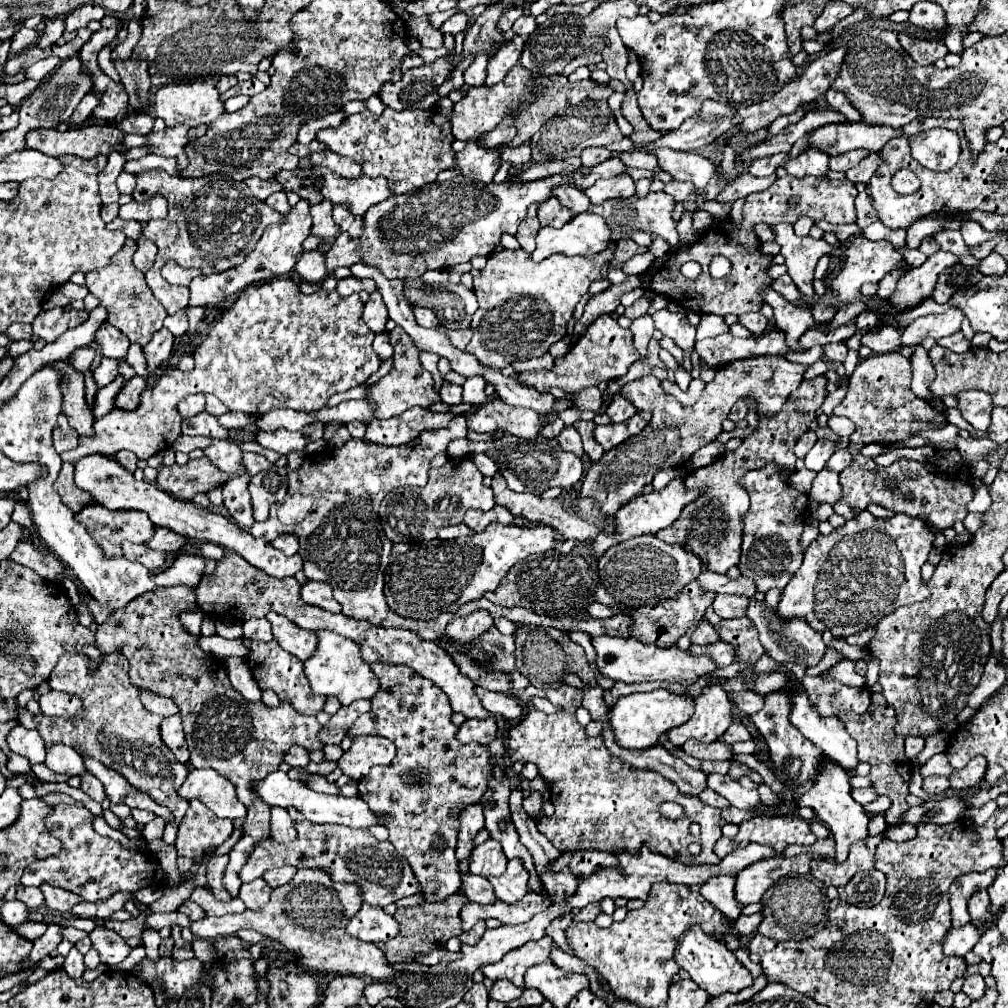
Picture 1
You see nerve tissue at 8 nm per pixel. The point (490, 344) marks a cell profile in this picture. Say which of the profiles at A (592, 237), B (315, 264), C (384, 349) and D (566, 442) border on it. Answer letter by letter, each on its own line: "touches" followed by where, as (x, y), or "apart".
A: touches (569, 255)
B: apart
C: apart
D: apart

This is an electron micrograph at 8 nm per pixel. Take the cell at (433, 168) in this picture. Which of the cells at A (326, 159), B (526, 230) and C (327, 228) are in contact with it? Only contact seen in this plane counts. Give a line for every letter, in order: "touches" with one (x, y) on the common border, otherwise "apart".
A: touches (345, 155)
B: apart
C: apart

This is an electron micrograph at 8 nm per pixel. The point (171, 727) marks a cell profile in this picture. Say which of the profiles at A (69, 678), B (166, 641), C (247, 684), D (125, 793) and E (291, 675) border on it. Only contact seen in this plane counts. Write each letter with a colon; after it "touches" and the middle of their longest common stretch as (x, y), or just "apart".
A: touches (166, 745)
B: touches (184, 736)
C: apart
D: apart
E: apart

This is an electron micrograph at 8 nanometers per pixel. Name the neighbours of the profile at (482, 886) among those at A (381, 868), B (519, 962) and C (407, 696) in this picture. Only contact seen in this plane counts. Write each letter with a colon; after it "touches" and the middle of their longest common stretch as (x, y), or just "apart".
A: apart
B: apart
C: touches (460, 883)

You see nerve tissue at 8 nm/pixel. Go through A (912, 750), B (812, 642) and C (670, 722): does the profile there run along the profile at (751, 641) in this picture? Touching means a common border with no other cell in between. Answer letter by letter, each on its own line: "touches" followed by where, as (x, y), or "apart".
A: apart
B: touches (757, 632)
C: apart

